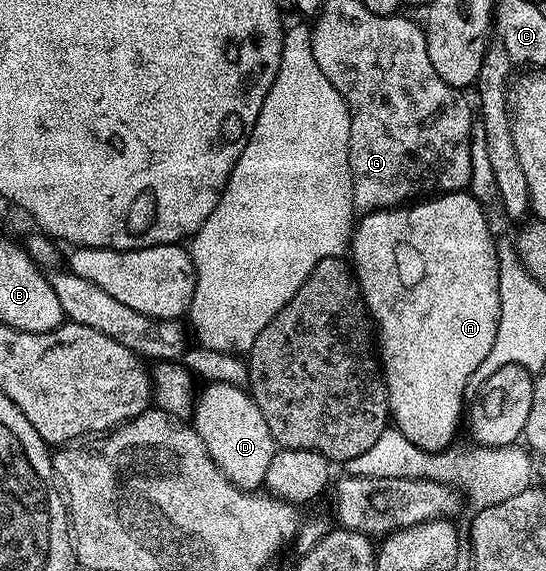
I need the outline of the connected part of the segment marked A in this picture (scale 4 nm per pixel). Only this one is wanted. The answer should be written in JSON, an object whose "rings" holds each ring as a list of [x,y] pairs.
{"rings":[[[456,190],[452,194],[437,194],[413,201],[411,204],[398,206],[390,210],[369,210],[364,218],[355,223],[350,239],[350,265],[355,273],[356,281],[360,284],[360,293],[364,296],[364,305],[374,323],[378,335],[378,357],[382,363],[384,383],[388,389],[388,408],[395,429],[402,431],[406,440],[410,440],[420,450],[429,452],[444,452],[449,449],[456,429],[461,429],[462,415],[466,410],[464,393],[468,390],[468,382],[474,379],[478,364],[486,360],[490,348],[494,348],[494,336],[498,336],[498,256],[496,255],[497,239],[492,238],[492,230],[488,227],[488,218],[484,215],[485,207],[480,199],[471,192]]]}

